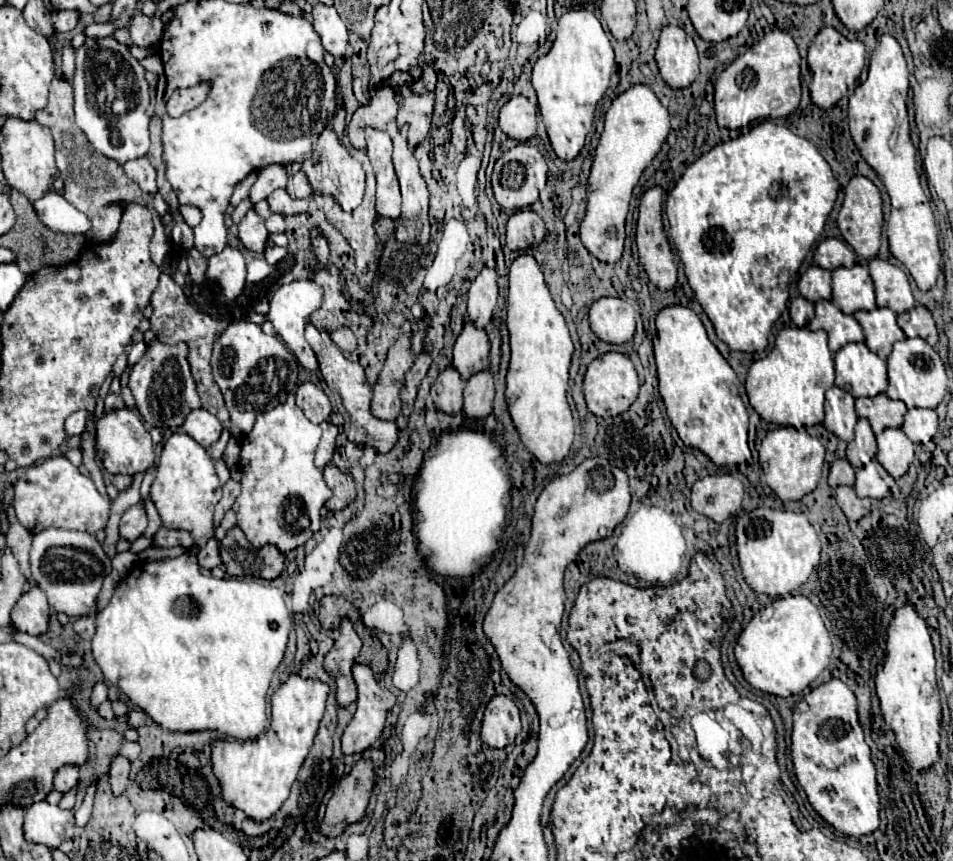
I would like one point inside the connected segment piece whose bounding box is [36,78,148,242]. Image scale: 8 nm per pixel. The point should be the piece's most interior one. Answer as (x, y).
(96, 185)

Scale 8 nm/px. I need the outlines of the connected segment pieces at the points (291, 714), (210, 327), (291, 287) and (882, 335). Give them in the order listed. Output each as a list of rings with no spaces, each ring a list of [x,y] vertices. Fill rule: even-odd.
[[[290,674],[288,680],[272,694],[272,704],[276,704],[276,708],[272,710],[272,724],[270,724],[268,732],[260,734],[260,738],[244,740],[244,742],[238,742],[238,740],[214,740],[211,742],[212,768],[214,768],[216,778],[220,780],[224,800],[230,806],[242,810],[248,818],[252,818],[256,822],[268,820],[272,814],[278,812],[278,808],[290,794],[290,786],[296,780],[296,774],[298,774],[304,758],[308,756],[308,750],[312,748],[318,724],[324,714],[324,704],[326,704],[328,692],[330,692],[328,684],[324,684],[320,680]]]
[[[166,274],[160,276],[160,284],[158,288],[154,290],[152,298],[150,298],[150,304],[154,308],[154,314],[150,316],[150,324],[152,324],[152,332],[158,336],[158,340],[162,342],[188,342],[190,346],[190,356],[188,356],[188,362],[190,362],[190,368],[192,368],[192,376],[196,380],[196,386],[198,386],[198,396],[202,400],[202,408],[208,410],[210,414],[214,414],[220,422],[228,422],[228,410],[224,406],[224,400],[222,400],[222,392],[220,388],[216,386],[214,378],[212,378],[212,368],[210,368],[210,356],[212,356],[212,344],[216,340],[216,334],[218,334],[218,326],[216,326],[216,320],[212,320],[208,314],[202,314],[198,312],[184,296],[184,290]]]
[[[294,280],[290,284],[280,286],[274,292],[274,296],[270,300],[270,312],[266,316],[272,322],[276,334],[286,342],[288,350],[292,350],[294,356],[298,358],[298,362],[308,370],[316,370],[318,362],[316,362],[316,356],[314,356],[310,344],[304,338],[304,328],[310,322],[310,316],[316,310],[320,310],[322,304],[324,304],[324,290],[322,290],[322,286],[318,282],[314,282],[314,280]]]
[[[874,308],[870,312],[860,310],[854,312],[854,318],[864,328],[866,346],[880,358],[886,358],[892,352],[894,342],[906,338],[896,324],[896,314],[890,308]]]

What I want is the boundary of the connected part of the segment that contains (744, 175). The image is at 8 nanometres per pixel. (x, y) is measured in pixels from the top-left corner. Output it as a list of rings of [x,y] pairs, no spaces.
[[[770,120],[761,121],[758,126],[753,126],[749,132],[741,134],[738,138],[730,140],[730,142],[722,142],[722,144],[714,146],[710,152],[702,154],[694,164],[690,164],[686,168],[686,172],[680,176],[680,180],[674,186],[674,190],[666,198],[666,216],[668,216],[668,224],[670,224],[668,236],[674,242],[674,246],[678,248],[678,252],[680,252],[680,260],[684,264],[684,274],[688,278],[688,284],[690,284],[696,300],[700,302],[702,310],[706,312],[706,316],[714,324],[716,336],[730,350],[738,350],[738,352],[764,352],[764,348],[768,346],[768,334],[770,334],[774,322],[780,318],[780,314],[786,308],[788,284],[790,284],[792,276],[798,272],[804,256],[808,254],[808,250],[812,248],[816,238],[822,234],[824,222],[826,222],[828,214],[832,212],[836,194],[838,194],[838,182],[832,176],[832,170],[830,170],[828,162],[816,150],[816,146],[810,140],[792,134],[788,128],[778,126],[778,124],[774,124]]]

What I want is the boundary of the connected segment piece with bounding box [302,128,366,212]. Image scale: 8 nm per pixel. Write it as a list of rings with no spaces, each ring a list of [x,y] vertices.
[[[326,128],[320,134],[318,144],[314,148],[314,156],[310,160],[302,162],[302,172],[308,176],[308,182],[310,182],[310,186],[314,190],[314,194],[320,194],[320,196],[328,194],[328,196],[332,196],[342,206],[344,212],[352,212],[362,202],[366,172],[364,172],[362,164],[338,140],[334,130]]]

